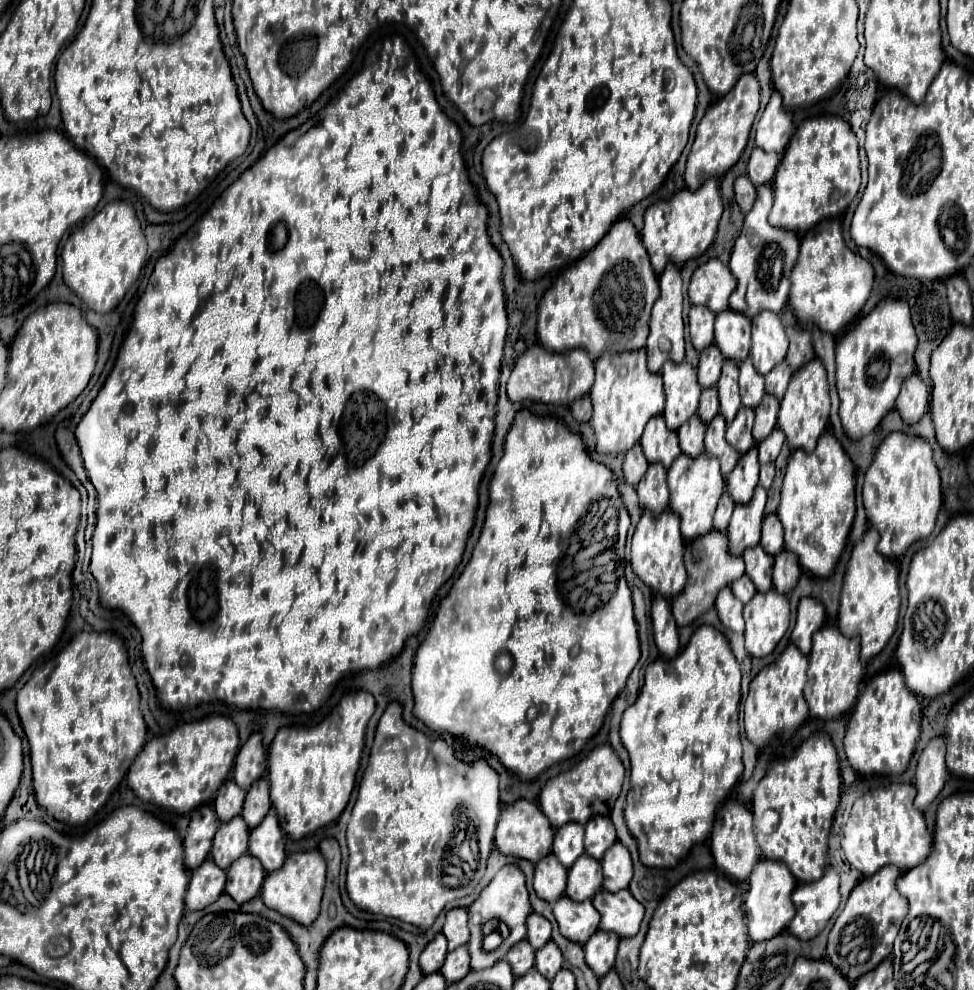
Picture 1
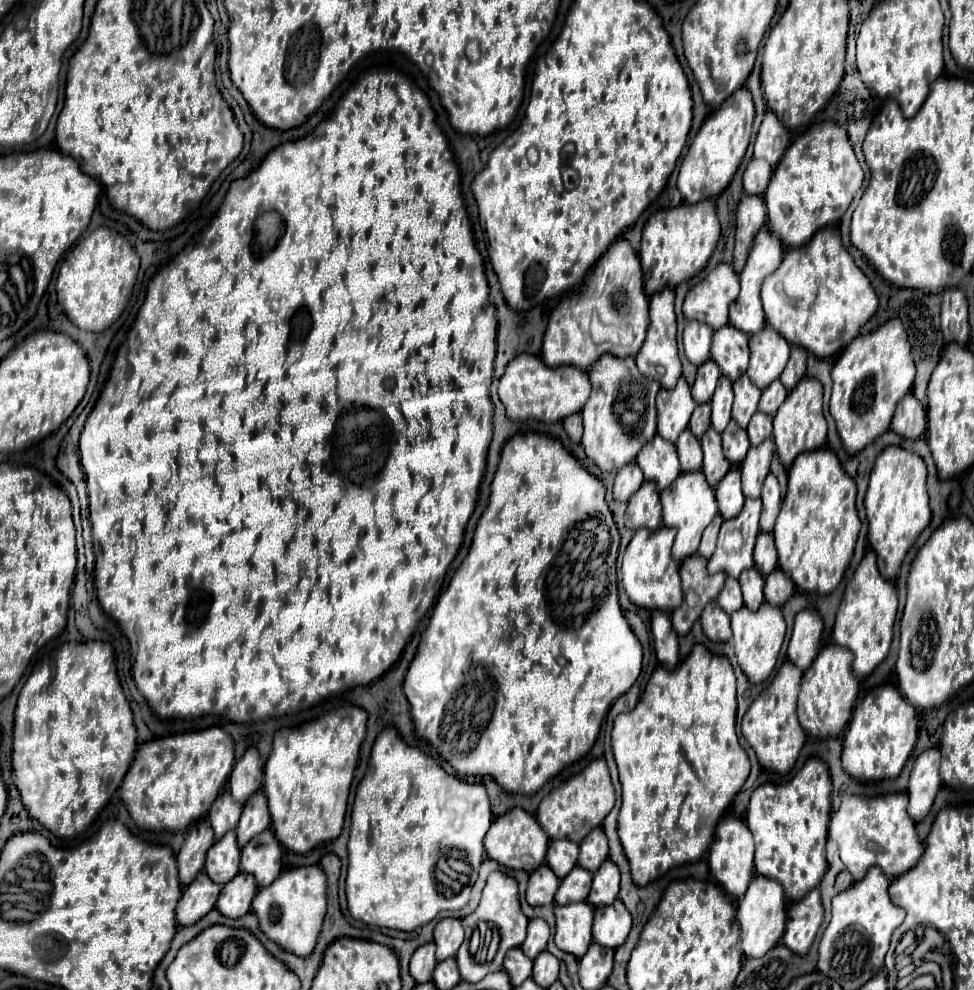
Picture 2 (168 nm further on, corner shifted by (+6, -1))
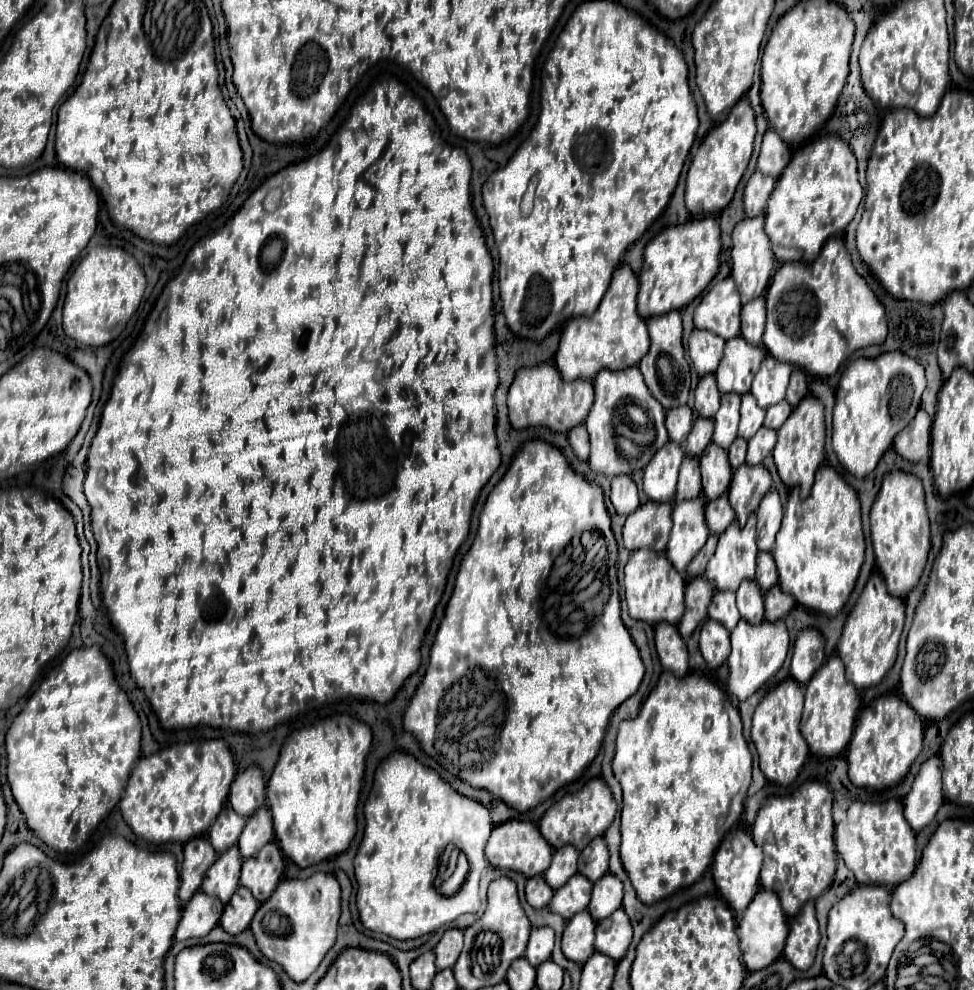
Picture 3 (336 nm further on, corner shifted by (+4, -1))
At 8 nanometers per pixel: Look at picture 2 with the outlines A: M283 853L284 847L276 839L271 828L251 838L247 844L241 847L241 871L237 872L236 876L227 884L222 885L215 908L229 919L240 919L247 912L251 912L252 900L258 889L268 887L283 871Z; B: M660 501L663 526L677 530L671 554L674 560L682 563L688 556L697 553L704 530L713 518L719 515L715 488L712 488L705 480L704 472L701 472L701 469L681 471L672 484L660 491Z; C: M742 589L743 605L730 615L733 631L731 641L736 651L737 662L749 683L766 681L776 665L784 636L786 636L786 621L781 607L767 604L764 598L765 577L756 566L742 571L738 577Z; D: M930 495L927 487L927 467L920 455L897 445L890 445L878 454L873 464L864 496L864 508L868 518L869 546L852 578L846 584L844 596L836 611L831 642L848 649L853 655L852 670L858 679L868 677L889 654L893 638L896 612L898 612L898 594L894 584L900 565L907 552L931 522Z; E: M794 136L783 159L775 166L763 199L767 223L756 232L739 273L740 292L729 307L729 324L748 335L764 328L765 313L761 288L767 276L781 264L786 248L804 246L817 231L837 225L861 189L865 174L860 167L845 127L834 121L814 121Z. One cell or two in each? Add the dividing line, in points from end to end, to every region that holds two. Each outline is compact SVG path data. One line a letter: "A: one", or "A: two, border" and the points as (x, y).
A: two, border (240, 871), (246, 871), (259, 887)
B: one
C: two, border (764, 602), (755, 610), (743, 606)
D: two, border (870, 546), (876, 555), (876, 565), (879, 573), (884, 578), (890, 579), (893, 582)
E: two, border (766, 225), (769, 231), (786, 247)

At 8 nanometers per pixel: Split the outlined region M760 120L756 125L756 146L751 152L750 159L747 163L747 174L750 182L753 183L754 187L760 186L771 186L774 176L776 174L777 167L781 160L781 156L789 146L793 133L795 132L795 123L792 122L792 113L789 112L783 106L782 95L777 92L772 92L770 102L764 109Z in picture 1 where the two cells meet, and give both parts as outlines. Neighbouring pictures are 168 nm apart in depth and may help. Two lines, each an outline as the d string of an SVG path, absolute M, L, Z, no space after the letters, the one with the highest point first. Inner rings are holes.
M772 92L770 102L761 116L756 125L756 146L783 156L796 126L792 122L792 113L783 106L782 95Z
M757 146L753 148L747 163L747 174L754 187L771 186L781 156L774 152L766 152Z

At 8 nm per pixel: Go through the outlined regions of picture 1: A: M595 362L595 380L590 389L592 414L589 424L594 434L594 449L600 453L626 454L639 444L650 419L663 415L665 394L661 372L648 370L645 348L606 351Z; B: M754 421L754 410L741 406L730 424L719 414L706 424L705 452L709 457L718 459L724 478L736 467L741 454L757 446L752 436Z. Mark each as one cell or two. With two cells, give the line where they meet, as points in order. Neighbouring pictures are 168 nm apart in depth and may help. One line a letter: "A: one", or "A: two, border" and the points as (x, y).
A: one
B: two, border (727, 424), (724, 438), (734, 449), (741, 453)

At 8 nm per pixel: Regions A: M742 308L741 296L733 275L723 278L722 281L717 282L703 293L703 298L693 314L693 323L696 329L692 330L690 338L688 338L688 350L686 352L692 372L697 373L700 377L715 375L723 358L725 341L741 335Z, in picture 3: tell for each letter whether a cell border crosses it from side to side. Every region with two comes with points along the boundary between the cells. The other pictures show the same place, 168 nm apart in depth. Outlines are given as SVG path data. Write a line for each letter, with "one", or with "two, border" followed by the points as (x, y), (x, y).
A: two, border (696, 329), (707, 329), (720, 335), (725, 340)

